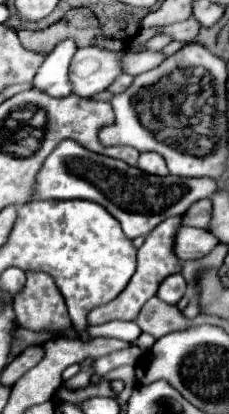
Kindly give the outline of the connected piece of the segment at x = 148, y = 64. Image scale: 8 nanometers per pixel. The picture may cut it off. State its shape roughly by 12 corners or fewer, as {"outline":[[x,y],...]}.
{"outline":[[128,52],[122,72],[136,76],[156,68],[162,52]]}

